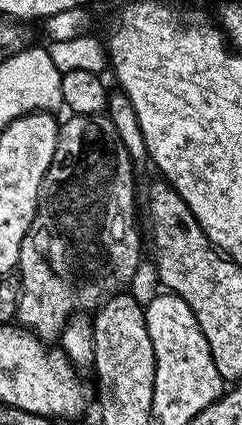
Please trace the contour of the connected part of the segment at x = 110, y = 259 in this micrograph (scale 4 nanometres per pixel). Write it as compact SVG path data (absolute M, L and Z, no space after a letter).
M77 115L67 116L67 121L63 120L61 122L59 131L58 131L58 142L56 143L56 155L52 155L52 163L48 167L48 171L46 172L46 178L44 179L44 183L42 184L42 195L38 199L38 213L32 219L32 227L28 227L28 235L24 235L24 243L20 247L20 259L18 260L18 268L17 272L20 274L20 288L18 291L18 313L16 316L16 321L21 328L31 332L35 337L42 338L43 341L50 343L53 342L52 339L61 338L62 329L66 325L66 320L70 318L73 313L79 311L94 311L97 310L98 306L102 304L103 301L108 300L108 298L113 297L115 295L121 294L123 292L122 289L126 284L129 283L130 280L133 279L134 276L138 273L138 260L142 257L142 245L144 249L144 241L138 238L138 221L134 218L134 169L136 169L135 162L131 161L130 156L128 155L128 151L124 147L124 143L120 139L120 135L116 135L116 127L110 121L109 116L99 115L93 117L92 115L84 115L83 117Z

